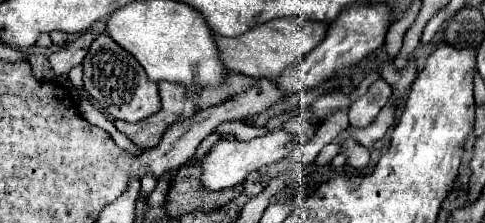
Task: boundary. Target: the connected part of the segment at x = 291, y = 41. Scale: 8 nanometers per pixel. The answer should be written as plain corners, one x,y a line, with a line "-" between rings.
282,17
282,19
272,19
264,25
258,25
250,31
246,31
240,37
218,37
218,47
224,57
224,65
230,71
250,75
250,77
266,77
266,79
276,79
282,75
284,69
290,65
298,63
304,55
308,55
316,45
320,45
326,37
328,25
320,21
310,21
302,17

